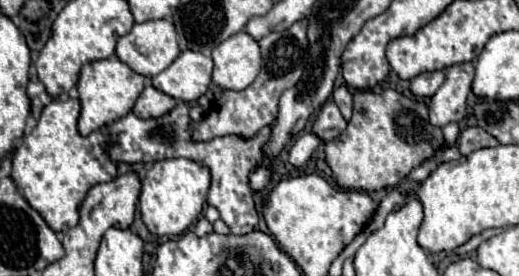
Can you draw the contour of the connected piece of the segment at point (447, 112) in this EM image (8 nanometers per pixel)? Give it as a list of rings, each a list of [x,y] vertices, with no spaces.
[[[460,63],[446,69],[446,81],[430,101],[430,123],[444,127],[452,121],[462,121],[466,113],[466,99],[474,81],[474,65]]]

